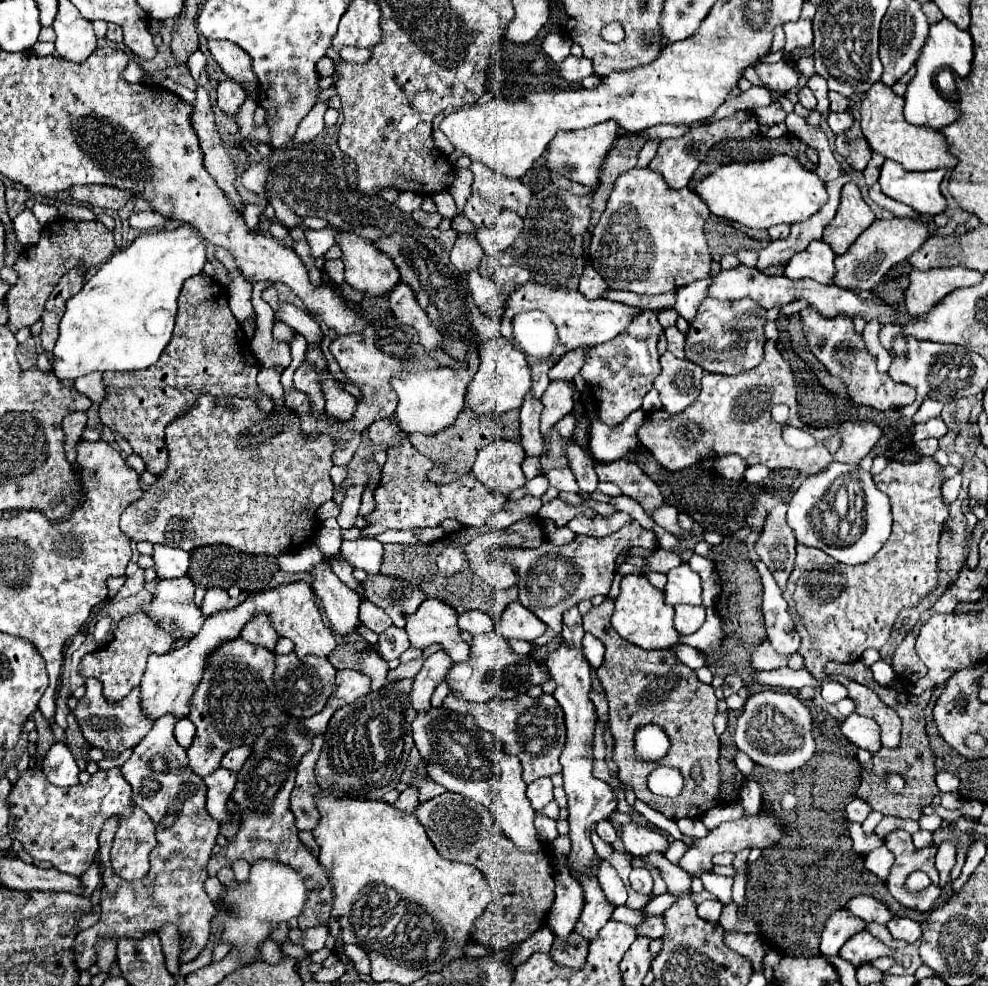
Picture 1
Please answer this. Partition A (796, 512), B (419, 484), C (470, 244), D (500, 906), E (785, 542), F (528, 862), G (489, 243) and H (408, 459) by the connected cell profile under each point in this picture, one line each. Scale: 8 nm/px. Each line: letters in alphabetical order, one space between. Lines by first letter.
A
B H
C
D F
E
G

